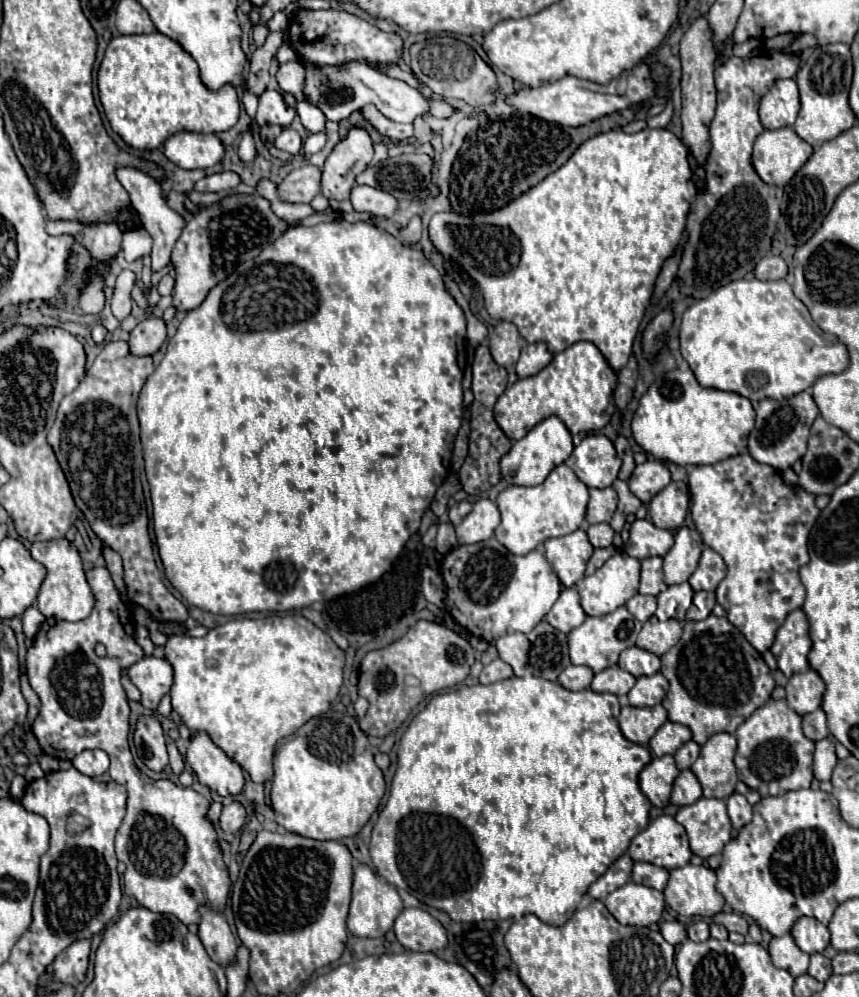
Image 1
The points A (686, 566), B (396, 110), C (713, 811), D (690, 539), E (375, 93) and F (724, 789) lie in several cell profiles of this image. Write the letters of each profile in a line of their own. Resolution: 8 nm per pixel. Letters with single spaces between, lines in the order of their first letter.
A D
B E
C
F

